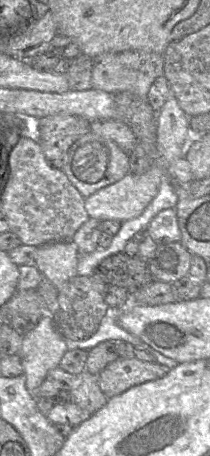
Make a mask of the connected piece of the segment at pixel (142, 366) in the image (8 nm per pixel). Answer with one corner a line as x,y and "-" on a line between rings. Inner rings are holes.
117,359
98,375
100,389
109,398
122,394
128,389
148,381
160,379
169,371
157,362
139,359

